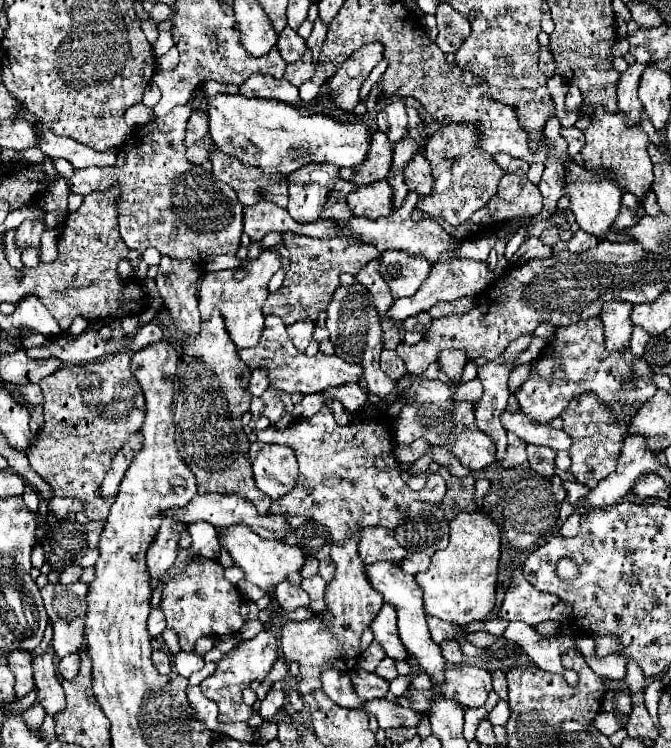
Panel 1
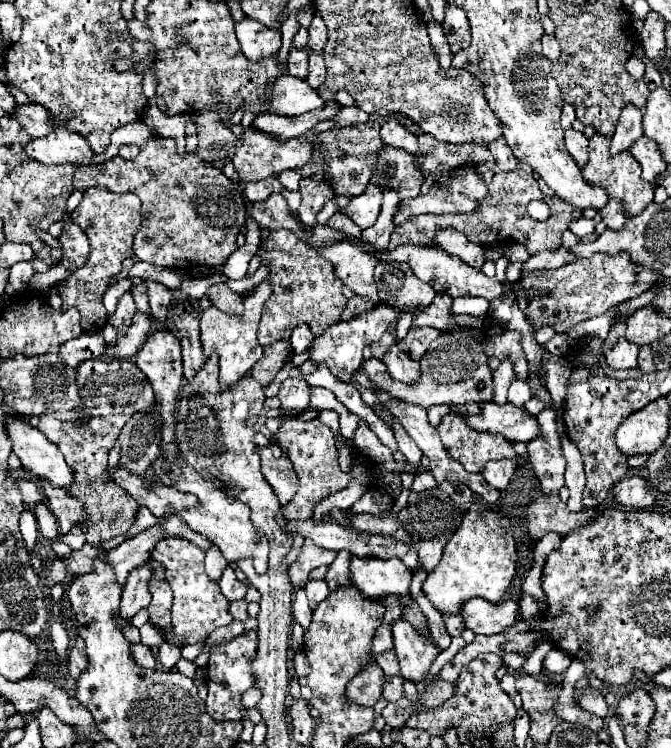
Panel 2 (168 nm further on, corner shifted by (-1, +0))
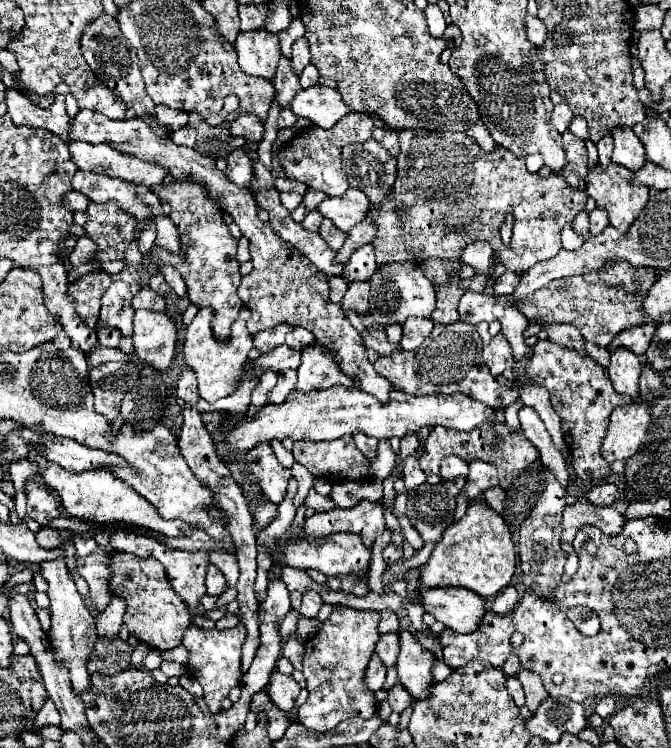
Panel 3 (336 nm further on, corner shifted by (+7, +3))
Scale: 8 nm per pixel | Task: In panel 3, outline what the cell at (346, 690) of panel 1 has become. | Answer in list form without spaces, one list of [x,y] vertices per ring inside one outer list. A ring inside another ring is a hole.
[[[374,653],[372,659],[370,659],[370,665],[368,665],[368,669],[366,669],[366,685],[376,691],[376,689],[380,689],[380,687],[384,685],[384,681],[386,681],[384,663],[382,663],[380,657],[376,657],[376,653]]]

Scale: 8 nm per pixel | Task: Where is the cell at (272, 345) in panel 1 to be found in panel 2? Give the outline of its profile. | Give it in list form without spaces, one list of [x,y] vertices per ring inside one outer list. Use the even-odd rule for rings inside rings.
[[[446,334],[434,340],[428,348],[428,354],[424,360],[420,360],[422,366],[422,378],[414,384],[400,384],[392,380],[386,372],[386,364],[382,360],[370,358],[360,364],[356,374],[352,376],[354,386],[366,386],[366,388],[380,388],[380,392],[388,392],[392,396],[398,396],[398,400],[404,400],[408,404],[416,404],[422,408],[430,408],[436,404],[466,404],[466,402],[488,402],[492,400],[492,372],[488,368],[488,358],[482,350],[482,346],[472,340],[472,336],[466,334]]]

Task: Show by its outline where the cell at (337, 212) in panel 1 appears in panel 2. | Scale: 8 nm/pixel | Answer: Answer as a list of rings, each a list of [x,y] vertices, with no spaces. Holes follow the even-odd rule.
[[[336,212],[336,214],[328,220],[328,224],[330,224],[332,228],[344,232],[346,236],[360,236],[360,232],[362,232],[360,226],[356,226],[344,212]]]

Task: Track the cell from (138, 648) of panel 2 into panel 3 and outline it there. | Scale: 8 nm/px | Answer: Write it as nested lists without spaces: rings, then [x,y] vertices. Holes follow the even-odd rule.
[[[98,639],[94,645],[96,655],[88,661],[88,673],[104,673],[104,675],[116,675],[118,671],[124,671],[130,667],[130,655],[132,649],[126,641],[106,641]]]

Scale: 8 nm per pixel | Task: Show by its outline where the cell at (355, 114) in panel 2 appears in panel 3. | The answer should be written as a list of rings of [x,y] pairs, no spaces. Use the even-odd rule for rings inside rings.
[[[284,108],[281,110],[278,119],[278,128],[289,128],[298,120],[298,116],[293,113],[290,108]]]

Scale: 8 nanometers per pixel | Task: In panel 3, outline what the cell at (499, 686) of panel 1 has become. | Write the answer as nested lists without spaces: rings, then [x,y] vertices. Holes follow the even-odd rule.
[[[508,677],[506,688],[518,707],[525,705],[525,695],[521,683],[515,677]]]

